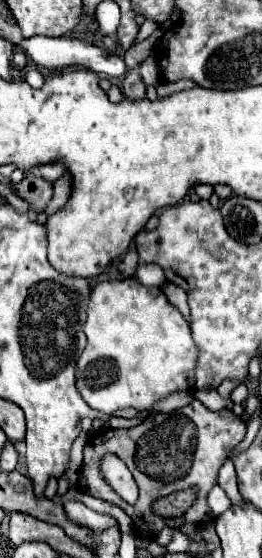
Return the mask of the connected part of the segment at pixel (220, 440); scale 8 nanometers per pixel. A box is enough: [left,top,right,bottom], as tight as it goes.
[82,400,246,536]

